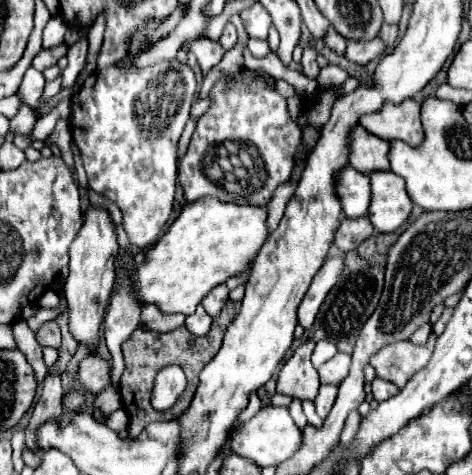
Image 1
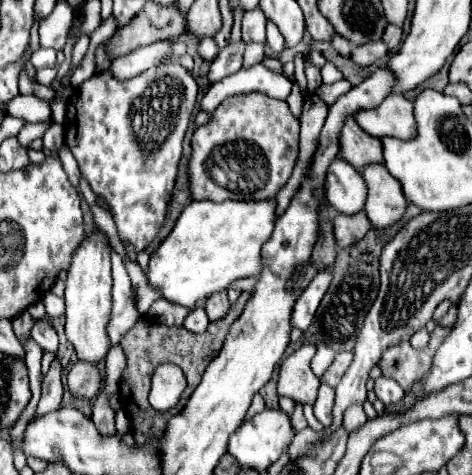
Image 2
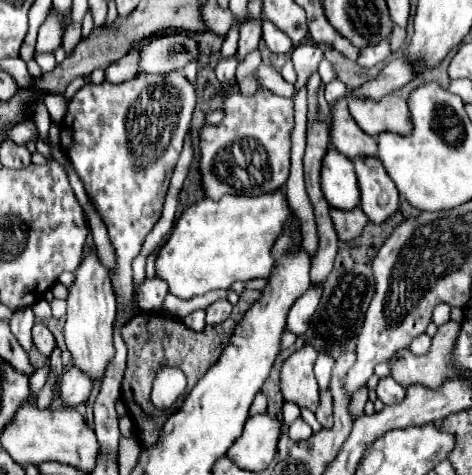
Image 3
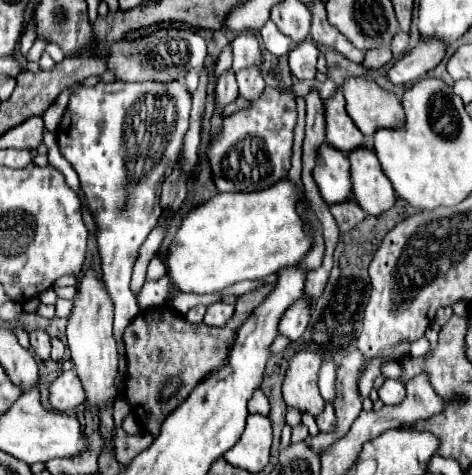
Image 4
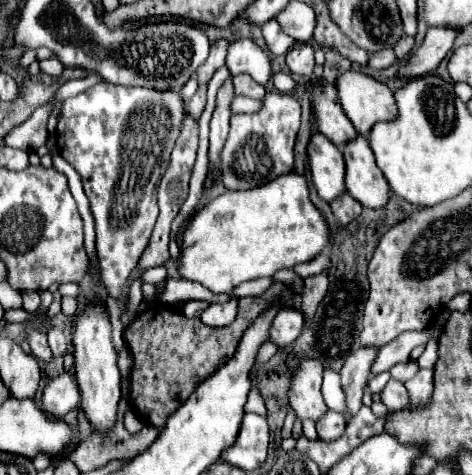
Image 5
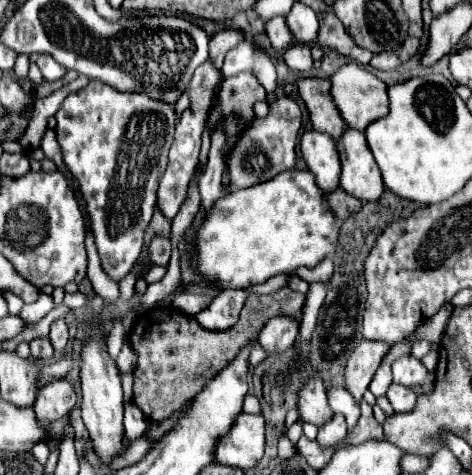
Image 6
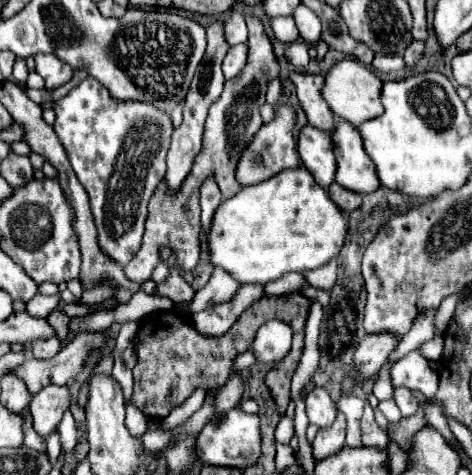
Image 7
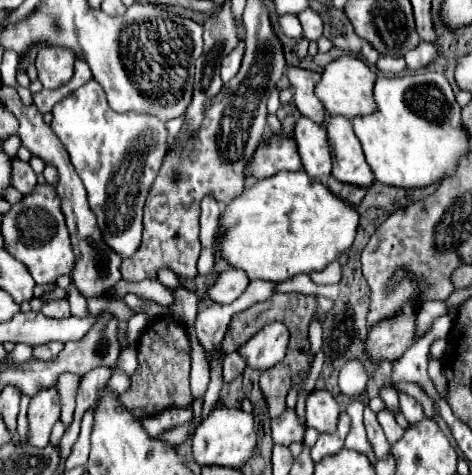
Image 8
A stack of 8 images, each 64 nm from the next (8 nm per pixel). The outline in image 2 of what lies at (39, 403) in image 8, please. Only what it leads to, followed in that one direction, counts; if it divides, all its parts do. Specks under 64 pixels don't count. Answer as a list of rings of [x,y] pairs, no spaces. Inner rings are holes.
[[[76,362],[68,374],[68,388],[74,396],[96,398],[102,388],[102,368],[90,362]]]

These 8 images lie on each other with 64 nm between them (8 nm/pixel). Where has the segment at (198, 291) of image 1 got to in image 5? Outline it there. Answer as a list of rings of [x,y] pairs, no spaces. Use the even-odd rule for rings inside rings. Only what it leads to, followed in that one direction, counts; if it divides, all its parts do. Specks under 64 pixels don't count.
[[[290,172],[288,176],[280,176],[272,180],[272,184],[264,184],[264,188],[252,188],[242,192],[224,192],[222,196],[208,202],[200,208],[186,228],[182,230],[182,246],[180,260],[176,264],[182,280],[198,282],[206,286],[214,294],[230,292],[238,284],[246,280],[256,280],[262,276],[272,276],[278,270],[294,268],[296,264],[312,260],[320,250],[330,242],[330,232],[324,216],[314,208],[308,198],[308,184],[302,174]]]

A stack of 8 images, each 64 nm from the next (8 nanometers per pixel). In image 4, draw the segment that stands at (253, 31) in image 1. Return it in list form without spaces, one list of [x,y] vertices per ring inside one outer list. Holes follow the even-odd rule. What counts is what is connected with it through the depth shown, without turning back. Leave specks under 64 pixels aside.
[[[246,30],[246,32],[240,32],[234,42],[232,42],[232,48],[234,48],[234,72],[246,68],[246,66],[252,66],[252,64],[258,64],[262,66],[262,56],[260,56],[260,44],[256,40],[256,34],[252,30]]]

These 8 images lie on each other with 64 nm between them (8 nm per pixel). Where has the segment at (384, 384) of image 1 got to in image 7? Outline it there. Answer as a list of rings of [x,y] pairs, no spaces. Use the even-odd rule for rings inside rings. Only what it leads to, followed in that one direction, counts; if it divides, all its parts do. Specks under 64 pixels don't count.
[[[394,388],[394,402],[398,404],[402,416],[412,416],[412,412],[418,408],[418,400],[408,388]]]

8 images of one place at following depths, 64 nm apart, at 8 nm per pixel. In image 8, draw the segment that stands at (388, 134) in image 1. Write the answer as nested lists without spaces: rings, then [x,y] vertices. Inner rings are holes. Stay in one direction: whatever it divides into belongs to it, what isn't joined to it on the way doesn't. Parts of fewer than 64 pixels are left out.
[[[342,56],[324,68],[322,80],[316,86],[316,96],[324,102],[326,110],[332,116],[346,116],[350,120],[356,116],[366,116],[376,110],[376,102],[374,102],[374,94],[372,94],[376,78],[378,78],[376,72],[372,72],[370,66],[366,66],[360,58]]]

